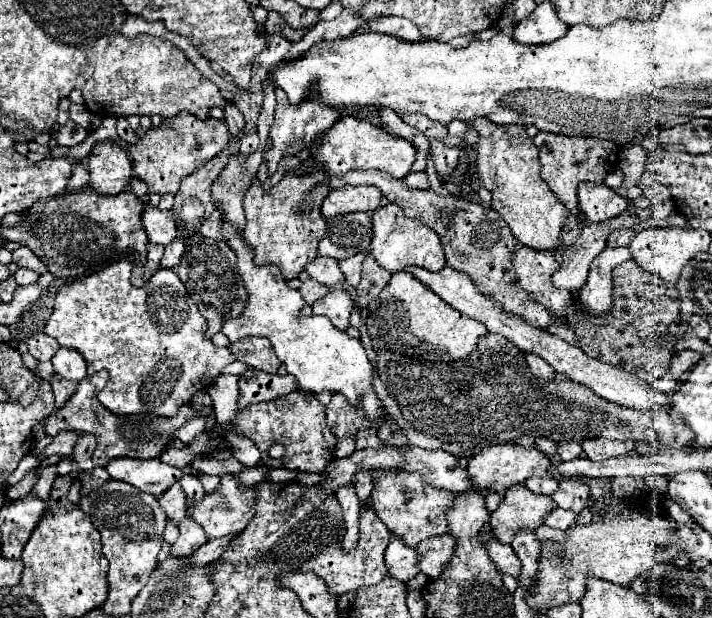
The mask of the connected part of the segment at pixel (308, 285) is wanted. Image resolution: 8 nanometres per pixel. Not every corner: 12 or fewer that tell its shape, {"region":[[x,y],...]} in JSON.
{"region":[[315,280],[301,284],[299,292],[303,294],[306,305],[325,296],[327,288]]}

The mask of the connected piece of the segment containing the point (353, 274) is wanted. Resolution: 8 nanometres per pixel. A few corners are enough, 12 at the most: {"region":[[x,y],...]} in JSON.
{"region":[[365,254],[339,260],[349,286],[357,286],[361,278],[361,262]]}

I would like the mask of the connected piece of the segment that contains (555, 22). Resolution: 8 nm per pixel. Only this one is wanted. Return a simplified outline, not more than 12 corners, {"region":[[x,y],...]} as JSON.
{"region":[[541,2],[515,26],[521,44],[547,44],[569,26]]}

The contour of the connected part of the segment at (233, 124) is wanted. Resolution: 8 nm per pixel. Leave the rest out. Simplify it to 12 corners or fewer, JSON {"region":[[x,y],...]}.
{"region":[[233,102],[225,112],[231,136],[241,136],[245,118]]}

